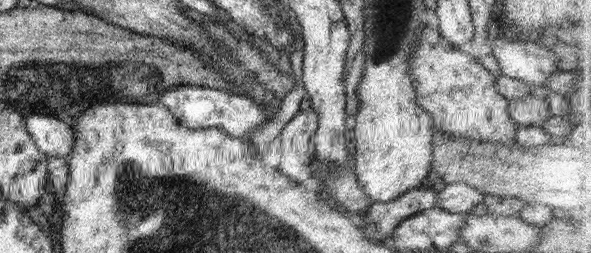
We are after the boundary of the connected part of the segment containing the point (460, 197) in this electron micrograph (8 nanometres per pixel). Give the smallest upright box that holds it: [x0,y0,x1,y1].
[436,183,485,213]

